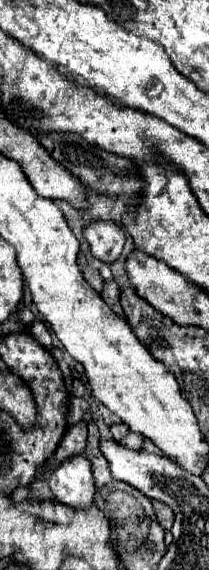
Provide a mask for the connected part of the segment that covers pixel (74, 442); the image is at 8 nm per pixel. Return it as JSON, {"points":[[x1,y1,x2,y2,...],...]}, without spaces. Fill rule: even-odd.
{"points":[[79,421,79,423,75,423,73,427,69,427,69,431,65,433,65,437,63,437,61,445,57,447,55,455,47,461,49,469,57,467,57,465,59,465,63,459,67,459,69,455,81,453,81,451,85,449,85,441,87,441,87,423,85,423,85,421]]}

